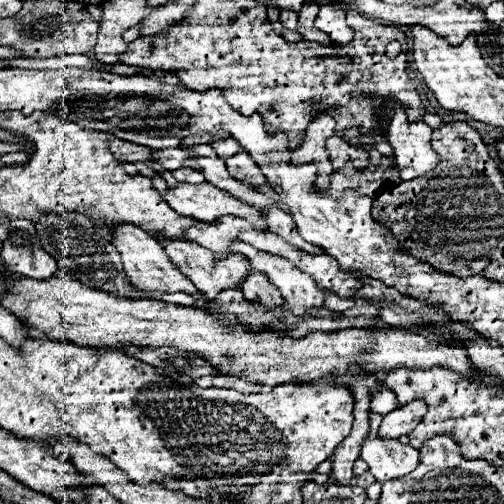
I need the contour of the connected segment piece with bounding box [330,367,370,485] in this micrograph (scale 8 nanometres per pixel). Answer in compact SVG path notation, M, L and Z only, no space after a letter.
M358 367L350 369L350 389L354 393L354 425L350 435L336 447L332 455L332 471L330 475L340 485L350 485L354 473L352 463L360 455L360 445L364 437L370 433L368 427L368 409L370 409L370 393L364 381L364 375L358 371Z

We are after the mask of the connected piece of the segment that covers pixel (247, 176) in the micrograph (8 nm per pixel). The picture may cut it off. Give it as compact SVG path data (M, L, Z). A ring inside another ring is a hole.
M240 151L234 157L226 159L226 167L234 179L240 179L248 185L264 185L266 183L264 175L254 177L254 161L252 161L250 153L246 153L246 151Z

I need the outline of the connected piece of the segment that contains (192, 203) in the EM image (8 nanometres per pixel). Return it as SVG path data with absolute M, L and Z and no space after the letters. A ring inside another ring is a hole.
M204 181L204 183L198 183L198 185L190 185L190 183L180 183L178 187L174 189L168 189L164 193L164 201L180 215L186 215L186 217L192 217L192 219L198 219L198 221L204 221L204 223L214 223L216 217L224 217L224 215L236 215L240 219L248 219L248 223L252 223L258 231L268 231L266 227L266 215L256 209L256 207L250 207L246 205L244 201L232 197L230 193L214 187L212 183Z

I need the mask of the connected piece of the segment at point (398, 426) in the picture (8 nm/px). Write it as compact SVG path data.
M414 399L412 403L406 403L402 407L396 407L388 415L384 415L384 421L378 429L380 437L384 439L398 439L402 435L408 435L420 419L426 415L426 403L422 399Z

